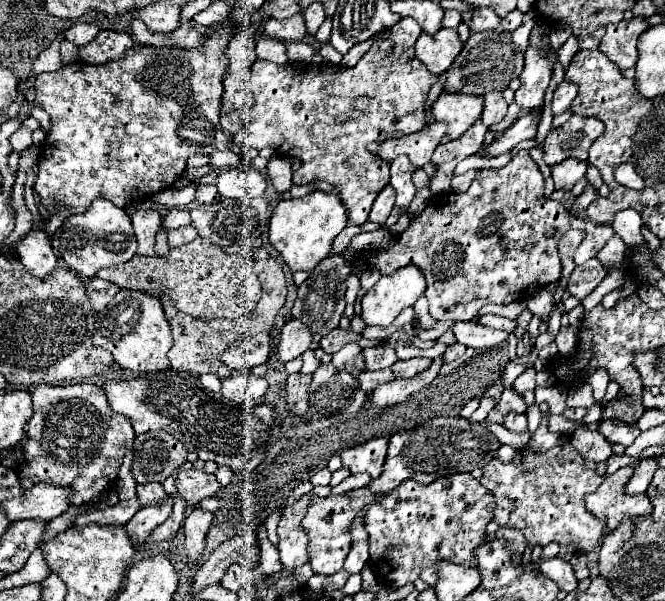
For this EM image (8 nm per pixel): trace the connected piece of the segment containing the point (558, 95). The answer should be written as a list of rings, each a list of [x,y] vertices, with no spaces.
[[[563,81],[563,83],[555,89],[555,93],[553,93],[553,101],[551,101],[553,115],[561,115],[561,113],[565,113],[565,111],[569,109],[571,101],[575,99],[575,95],[577,95],[577,87],[575,87],[573,83]]]

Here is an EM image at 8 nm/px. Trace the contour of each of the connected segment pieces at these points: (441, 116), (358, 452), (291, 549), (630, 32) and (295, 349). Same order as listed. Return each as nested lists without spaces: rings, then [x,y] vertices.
[[[441,93],[431,107],[431,117],[435,121],[447,123],[447,137],[459,139],[483,111],[483,97],[475,95],[445,95]]]
[[[379,437],[379,439],[367,441],[363,445],[351,447],[349,451],[345,451],[341,455],[341,459],[343,459],[343,467],[347,467],[351,471],[351,475],[369,473],[371,479],[377,479],[377,475],[383,469],[385,455],[387,455],[387,439]]]
[[[305,493],[299,501],[295,501],[295,505],[287,505],[281,511],[281,519],[277,523],[277,535],[279,535],[281,563],[287,569],[295,569],[307,563],[309,537],[301,527],[301,521],[313,499],[315,499],[313,493]]]
[[[633,17],[629,21],[619,21],[607,25],[607,33],[599,45],[599,49],[613,61],[619,69],[635,67],[637,63],[637,37],[649,29],[645,17]]]
[[[291,319],[279,331],[279,343],[277,343],[277,353],[275,355],[281,363],[287,363],[287,361],[303,355],[309,347],[311,347],[309,329],[303,323]]]

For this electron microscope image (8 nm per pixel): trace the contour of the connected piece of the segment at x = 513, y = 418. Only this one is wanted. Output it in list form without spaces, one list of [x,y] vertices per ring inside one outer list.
[[[509,413],[505,417],[505,423],[503,423],[509,431],[523,431],[527,427],[527,417],[525,415],[517,415],[517,413]]]

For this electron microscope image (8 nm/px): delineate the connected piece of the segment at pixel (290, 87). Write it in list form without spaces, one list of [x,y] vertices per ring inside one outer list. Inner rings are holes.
[[[391,41],[375,43],[355,67],[341,67],[341,65],[329,65],[329,63],[277,65],[269,61],[255,61],[251,67],[251,77],[249,77],[249,81],[253,81],[255,105],[253,105],[247,127],[241,127],[237,123],[237,115],[235,117],[221,115],[221,127],[225,135],[229,135],[239,145],[247,145],[253,149],[271,147],[281,157],[299,159],[301,167],[293,173],[293,183],[307,185],[313,179],[323,179],[335,185],[347,209],[347,225],[363,225],[367,221],[369,209],[377,193],[387,185],[387,171],[389,171],[389,163],[379,163],[379,159],[371,155],[369,145],[381,143],[391,137],[403,137],[423,129],[425,127],[423,105],[431,85],[437,81],[437,75],[427,71],[427,67],[423,67],[423,63],[415,57],[415,49],[407,49],[399,59],[387,65],[379,65],[387,53],[391,53]],[[359,95],[371,97],[367,111],[351,109],[351,101]]]

